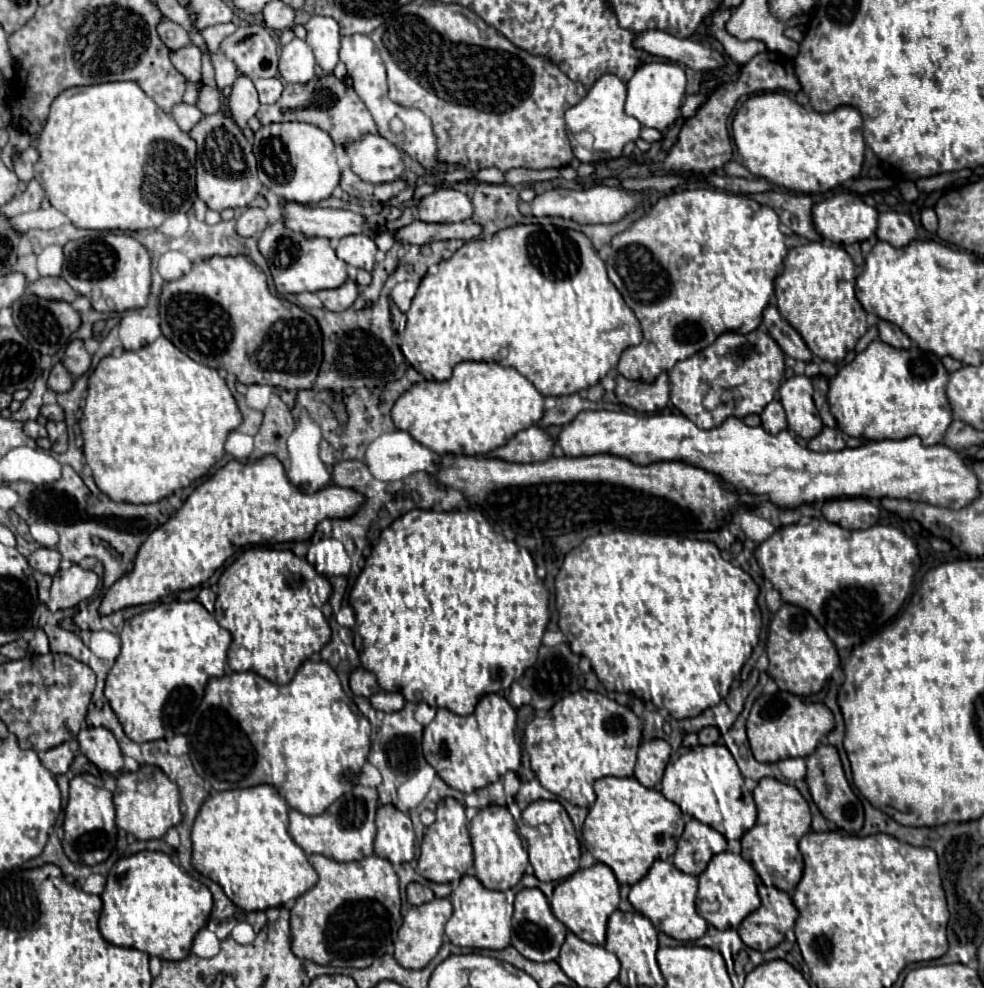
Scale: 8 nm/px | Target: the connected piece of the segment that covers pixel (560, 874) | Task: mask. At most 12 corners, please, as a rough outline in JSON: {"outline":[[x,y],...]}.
{"outline":[[533,801],[519,821],[539,881],[579,869],[581,847],[559,801]]}

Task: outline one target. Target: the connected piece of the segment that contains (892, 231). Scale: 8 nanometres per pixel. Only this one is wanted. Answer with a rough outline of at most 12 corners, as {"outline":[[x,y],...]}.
{"outline":[[890,210],[879,215],[875,235],[893,247],[917,239],[909,215]]}

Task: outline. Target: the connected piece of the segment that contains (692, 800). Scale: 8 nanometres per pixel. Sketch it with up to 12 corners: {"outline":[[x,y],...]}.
{"outline":[[725,745],[671,757],[661,793],[725,839],[757,819]]}

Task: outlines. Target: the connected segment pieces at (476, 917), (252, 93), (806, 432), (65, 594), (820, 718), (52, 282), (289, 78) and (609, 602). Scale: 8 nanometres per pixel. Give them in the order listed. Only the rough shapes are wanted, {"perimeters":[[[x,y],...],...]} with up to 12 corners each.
{"perimeters":[[[463,875],[449,899],[453,945],[505,949],[514,908]],[[239,75],[231,85],[229,107],[245,129],[259,109],[253,81]],[[809,377],[781,385],[789,431],[807,441],[823,423],[813,403]],[[79,565],[53,575],[47,609],[75,607],[95,593],[97,573]],[[787,691],[757,697],[755,759],[807,757],[833,729],[823,703]],[[41,277],[31,291],[43,299],[73,303],[77,293],[63,277]],[[297,37],[283,45],[279,73],[287,83],[311,81],[315,57]],[[613,530],[565,555],[559,629],[607,691],[717,705],[757,583],[711,541]]]}

